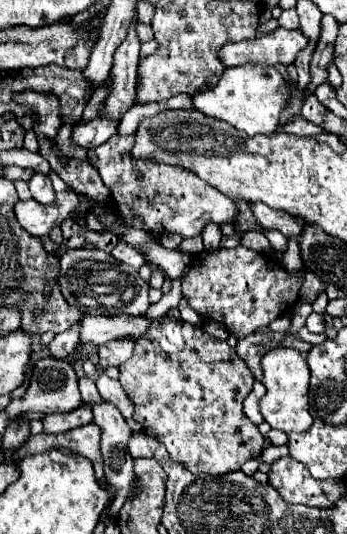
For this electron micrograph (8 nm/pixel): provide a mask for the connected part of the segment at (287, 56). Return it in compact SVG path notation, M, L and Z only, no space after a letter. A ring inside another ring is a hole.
M278 27L254 41L228 43L220 51L220 59L226 67L238 67L246 63L258 65L290 65L296 55L308 47L308 39L302 37L300 29Z

